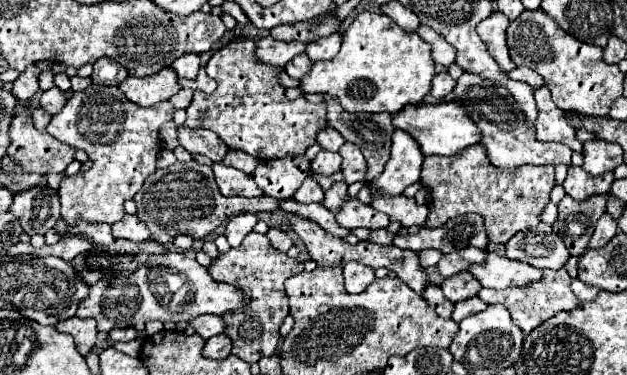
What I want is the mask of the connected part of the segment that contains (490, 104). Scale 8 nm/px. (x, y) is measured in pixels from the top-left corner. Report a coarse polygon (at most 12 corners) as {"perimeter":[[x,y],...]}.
{"perimeter":[[463,73],[453,89],[495,167],[571,165],[541,143],[503,87]]}

